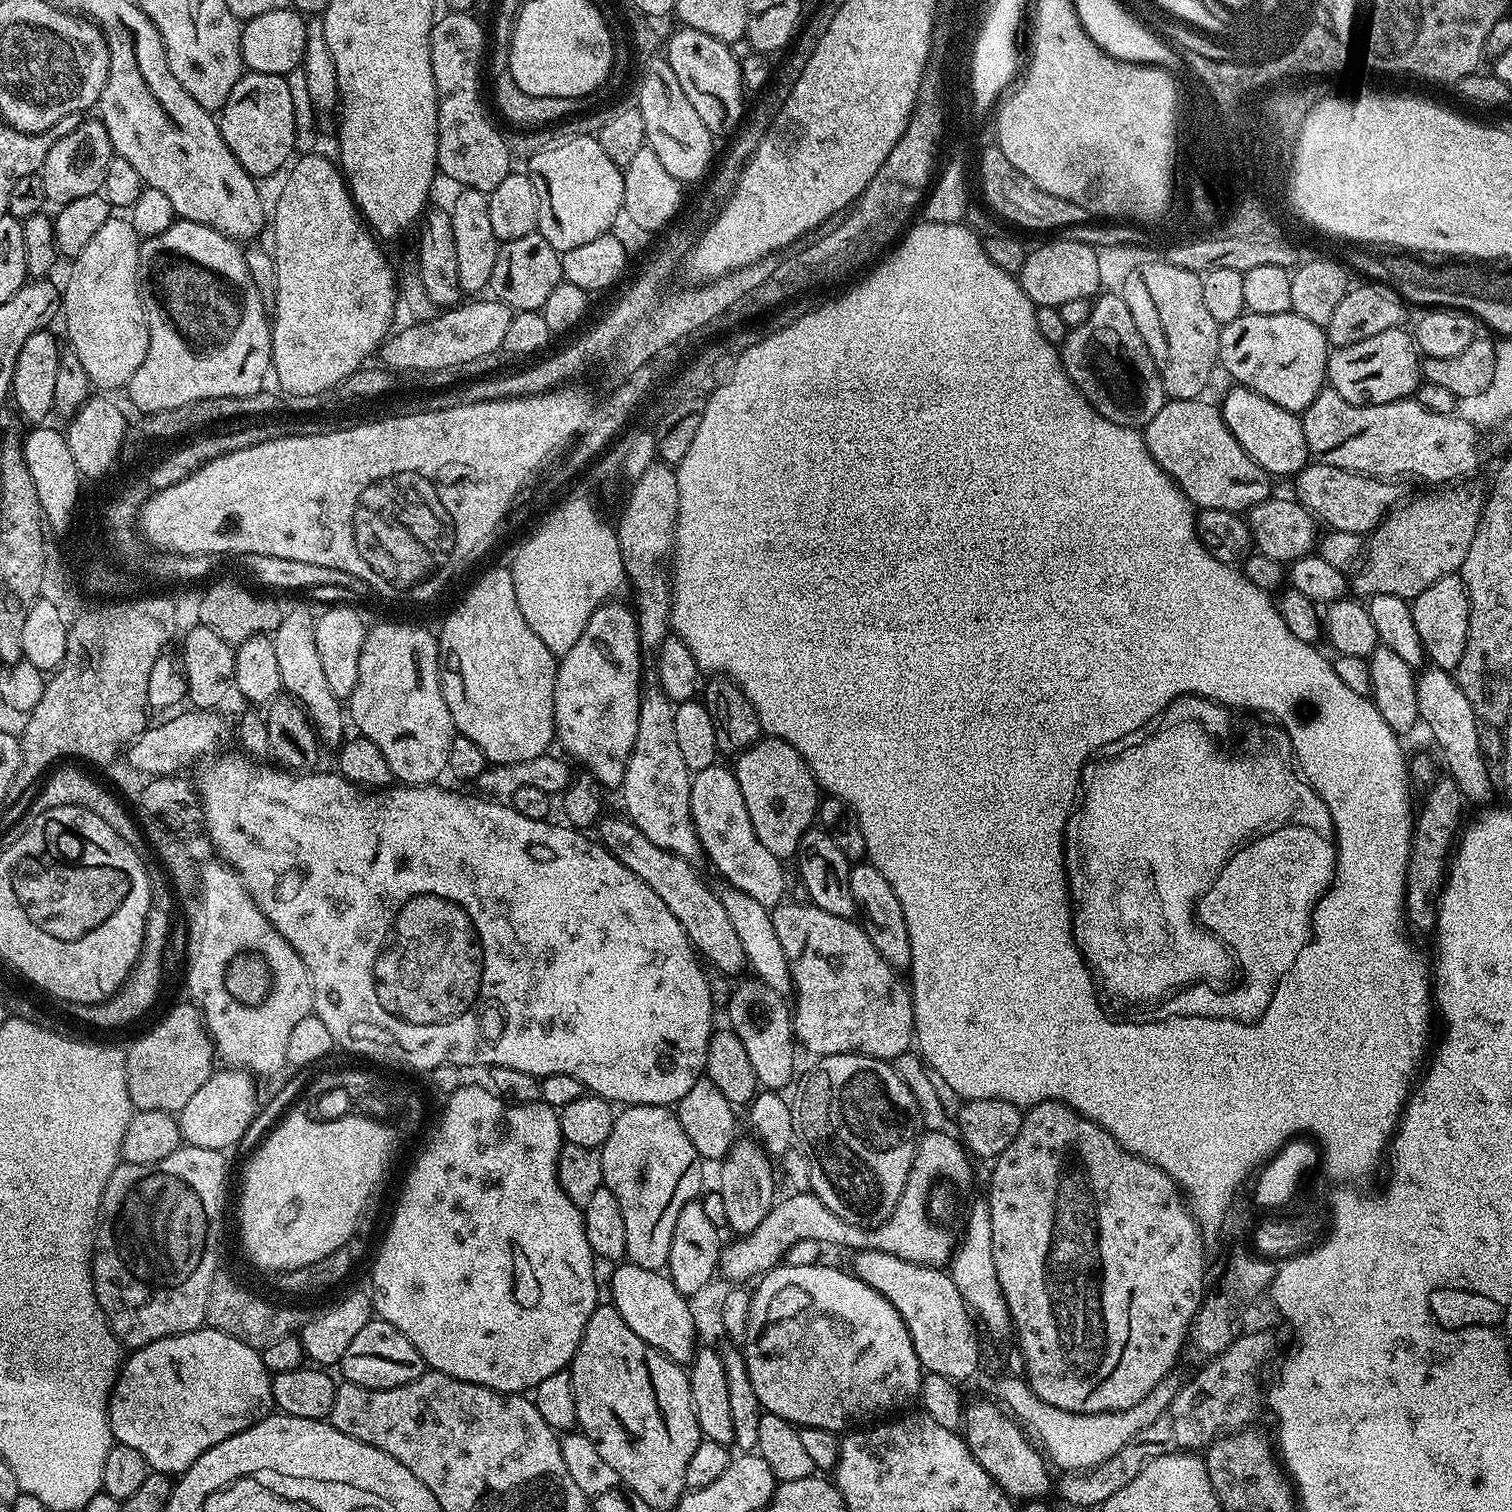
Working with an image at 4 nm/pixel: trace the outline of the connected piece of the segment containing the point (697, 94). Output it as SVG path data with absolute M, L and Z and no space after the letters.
M677 27L672 37L667 37L666 59L670 70L678 77L682 90L686 90L686 98L690 98L690 106L698 110L698 118L706 122L706 126L713 134L720 132L735 133L740 127L740 121L746 115L746 93L742 74L740 73L740 60L732 53L731 47L723 40L714 38L710 34L702 34L702 30Z

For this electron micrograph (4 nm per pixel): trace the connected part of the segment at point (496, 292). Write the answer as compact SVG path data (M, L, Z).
M534 231L530 234L526 234L526 238L514 238L513 240L505 240L501 243L500 249L498 250L498 258L494 258L494 274L490 274L490 282L488 288L490 289L491 295L495 299L502 301L505 306L515 310L516 312L538 312L543 309L546 298L550 298L550 293L554 291L554 286L558 286L562 283L562 266L560 265L561 253L554 250L554 246L550 246L550 242L546 242L546 238L542 238L540 232Z

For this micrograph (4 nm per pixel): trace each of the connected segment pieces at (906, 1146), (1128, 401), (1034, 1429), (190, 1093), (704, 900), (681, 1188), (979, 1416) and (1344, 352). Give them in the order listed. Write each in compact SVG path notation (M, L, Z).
M843 1052L837 1056L821 1056L815 1061L816 1065L804 1076L800 1085L797 1083L796 1097L791 1097L790 1107L792 1109L792 1130L803 1156L809 1162L809 1186L813 1195L818 1197L838 1218L850 1222L859 1228L879 1228L894 1214L898 1202L902 1198L902 1192L908 1181L910 1168L914 1162L916 1148L920 1145L922 1125L920 1121L918 1102L910 1087L896 1073L895 1067L887 1060L875 1060L873 1056L858 1056L855 1052Z
M1106 292L1095 297L1090 318L1082 326L1071 329L1064 339L1064 368L1101 416L1118 422L1118 426L1143 430L1164 405L1162 378L1146 342L1142 342L1142 334L1138 334L1138 326L1134 326L1130 306L1126 306L1123 295Z
M1014 1374L1007 1375L1002 1377L996 1386L1003 1407L1035 1437L1043 1455L1053 1465L1056 1463L1058 1467L1064 1468L1060 1470L1065 1473L1087 1472L1089 1468L1096 1468L1102 1462L1106 1462L1106 1458L1114 1458L1114 1454L1118 1454L1118 1450L1122 1450L1122 1446L1126 1446L1126 1442L1130 1442L1134 1434L1146 1430L1146 1426L1150 1426L1150 1422L1154 1422L1154 1418L1158 1418L1162 1410L1166 1410L1166 1406L1170 1406L1173 1396L1178 1391L1177 1381L1165 1378L1158 1386L1154 1386L1154 1390L1150 1390L1150 1394L1146 1394L1146 1398L1142 1398L1142 1402L1126 1410L1074 1414L1066 1410L1058 1410L1048 1402L1042 1402L1028 1387L1027 1379L1019 1378Z
M191 1002L172 1008L145 1036L140 1036L132 1045L127 1045L126 1086L133 1109L138 1112L158 1110L179 1114L182 1106L198 1094L198 1089L214 1071L218 1057L204 1027L204 1017L199 1008Z
M626 816L603 817L599 828L599 839L604 847L614 858L618 858L618 862L622 862L622 866L634 870L634 874L638 874L638 878L642 878L642 882L646 882L646 886L650 886L650 890L654 890L654 894L666 902L670 914L682 922L682 930L686 930L688 941L697 953L707 963L709 960L718 971L739 977L739 972L748 968L746 950L742 950L742 941L738 939L730 922L730 914L726 914L726 906L722 906L719 895L715 891L712 893L711 886L696 873L697 865L686 858L678 858L678 854L672 854L670 850L656 846Z
M634 1104L625 1107L617 1115L614 1126L610 1130L610 1138L606 1138L606 1142L604 1143L604 1147L600 1149L600 1153L602 1154L602 1174L604 1175L603 1187L609 1188L614 1194L614 1198L618 1198L618 1206L622 1206L622 1222L626 1222L627 1259L631 1263L642 1266L646 1270L663 1269L668 1262L670 1238L674 1238L674 1222L678 1218L678 1213L682 1211L682 1206L686 1206L686 1202L695 1200L701 1195L700 1187L704 1184L705 1161L698 1154L698 1150L694 1150L694 1142L690 1142L690 1138L686 1138L686 1130L682 1130L682 1122L678 1122L675 1111L671 1107L662 1104Z
M976 1400L963 1409L962 1435L970 1454L974 1454L978 1466L982 1466L1013 1501L1044 1500L1047 1492L1054 1488L1054 1476L1052 1480L1048 1473L1049 1465L1029 1433L999 1403L996 1404Z
M1403 327L1391 328L1382 334L1374 334L1374 338L1366 338L1366 342L1354 342L1345 348L1335 349L1329 355L1326 373L1331 391L1342 394L1342 398L1351 404L1385 404L1409 399L1422 383L1422 360L1413 337L1404 331Z

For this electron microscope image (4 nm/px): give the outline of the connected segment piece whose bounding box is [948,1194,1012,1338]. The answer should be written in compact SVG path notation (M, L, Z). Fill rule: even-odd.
M985 1195L973 1198L966 1216L962 1244L957 1245L948 1268L949 1276L958 1288L964 1303L975 1314L975 1317L989 1328L992 1335L1004 1338L1011 1333L1012 1319L1005 1296L998 1283L998 1272L994 1265L993 1231L991 1229L990 1206Z

